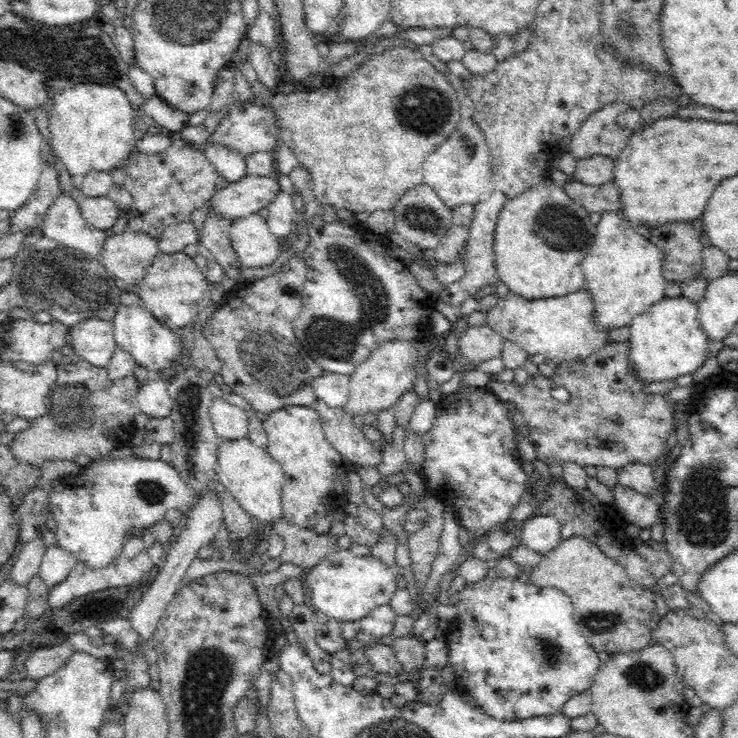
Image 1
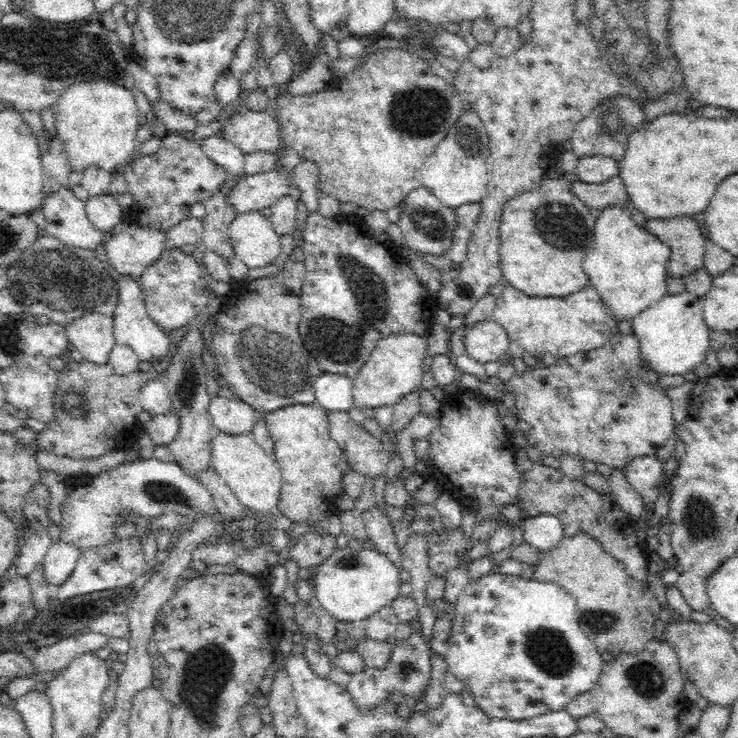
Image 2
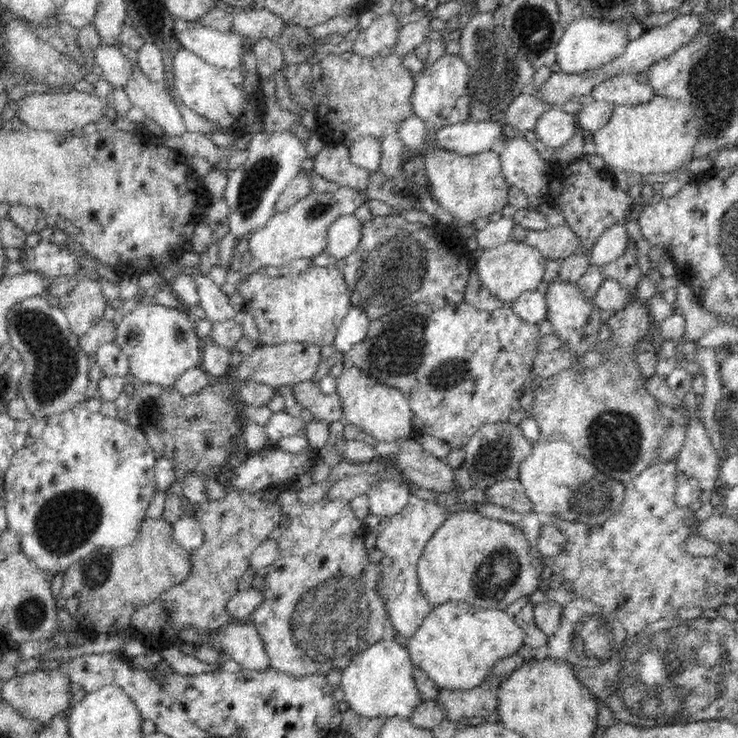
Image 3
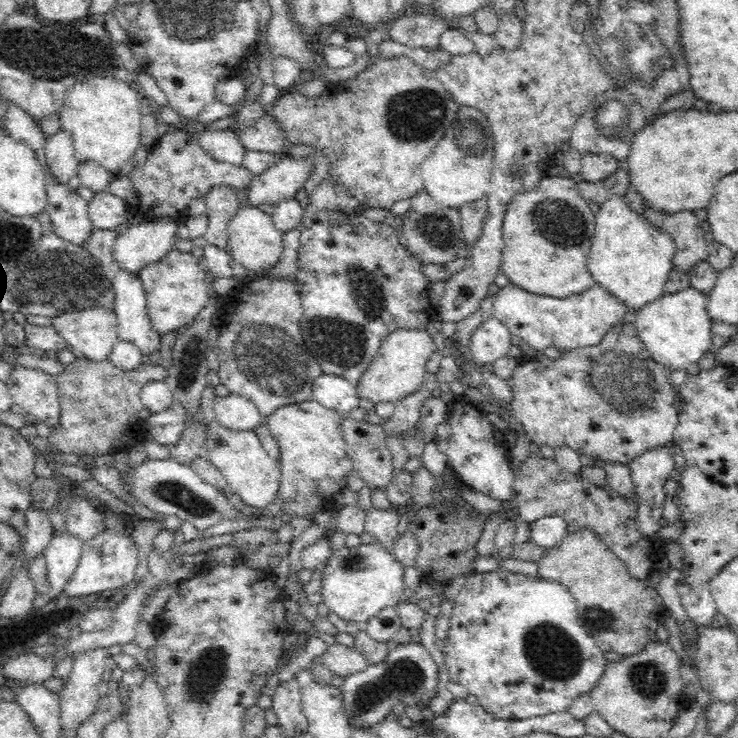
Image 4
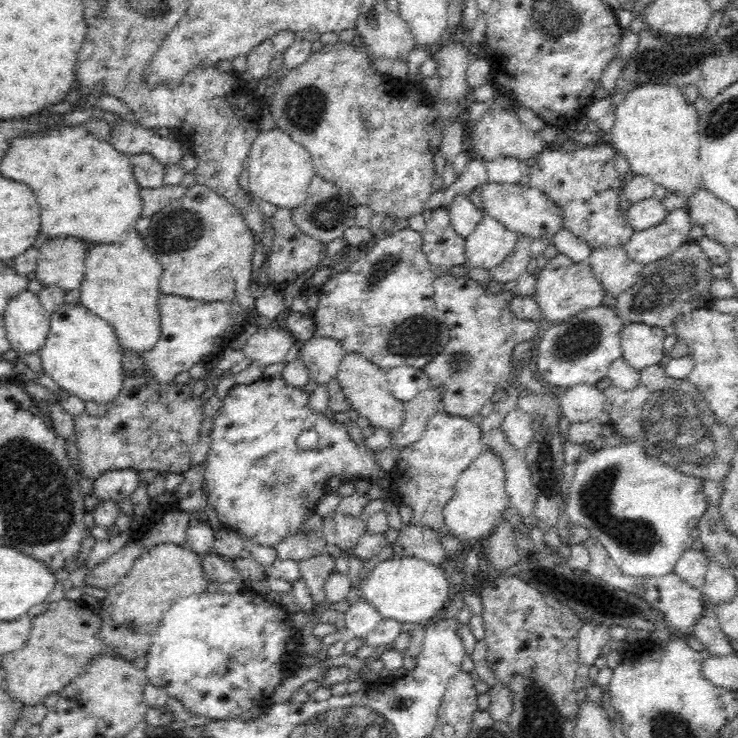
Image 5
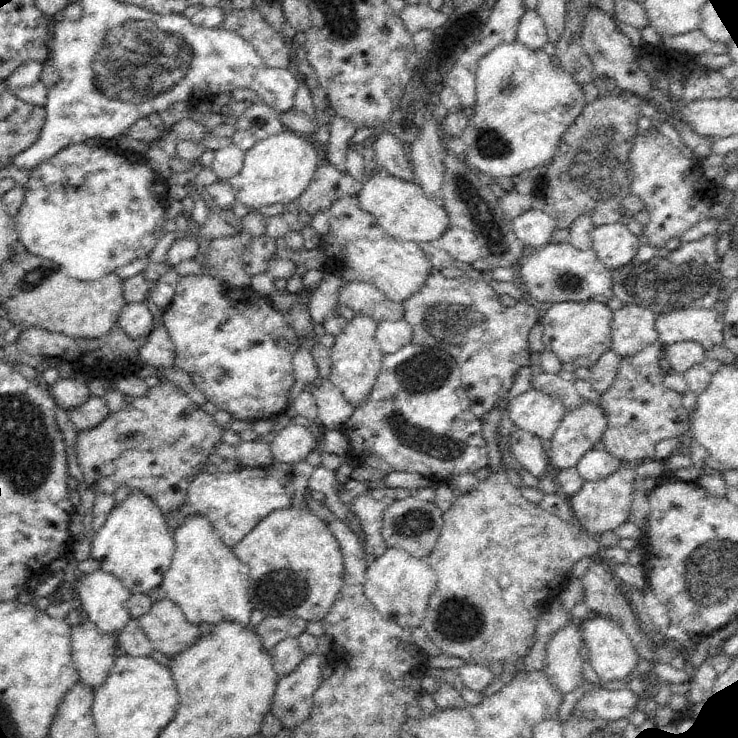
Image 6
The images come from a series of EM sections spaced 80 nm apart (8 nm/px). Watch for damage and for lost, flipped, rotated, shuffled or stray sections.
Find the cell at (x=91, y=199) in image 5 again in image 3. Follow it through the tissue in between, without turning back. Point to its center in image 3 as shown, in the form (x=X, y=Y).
(x=556, y=717)

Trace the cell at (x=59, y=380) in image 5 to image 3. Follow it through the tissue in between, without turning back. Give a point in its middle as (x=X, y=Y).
(x=379, y=684)

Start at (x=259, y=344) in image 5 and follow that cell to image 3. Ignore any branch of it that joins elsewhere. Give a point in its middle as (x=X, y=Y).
(x=385, y=499)

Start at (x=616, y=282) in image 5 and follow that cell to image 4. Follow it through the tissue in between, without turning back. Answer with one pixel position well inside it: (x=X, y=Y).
(x=146, y=244)

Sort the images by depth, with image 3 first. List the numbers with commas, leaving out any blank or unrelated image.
3, 4, 2, 1, 6, 5

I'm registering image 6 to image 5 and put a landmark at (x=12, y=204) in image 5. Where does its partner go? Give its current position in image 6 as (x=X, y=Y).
(x=157, y=699)

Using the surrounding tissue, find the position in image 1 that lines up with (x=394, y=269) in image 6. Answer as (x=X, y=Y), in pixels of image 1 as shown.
(x=294, y=440)

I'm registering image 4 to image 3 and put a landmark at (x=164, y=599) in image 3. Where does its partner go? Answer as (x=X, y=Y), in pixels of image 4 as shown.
(x=620, y=548)

